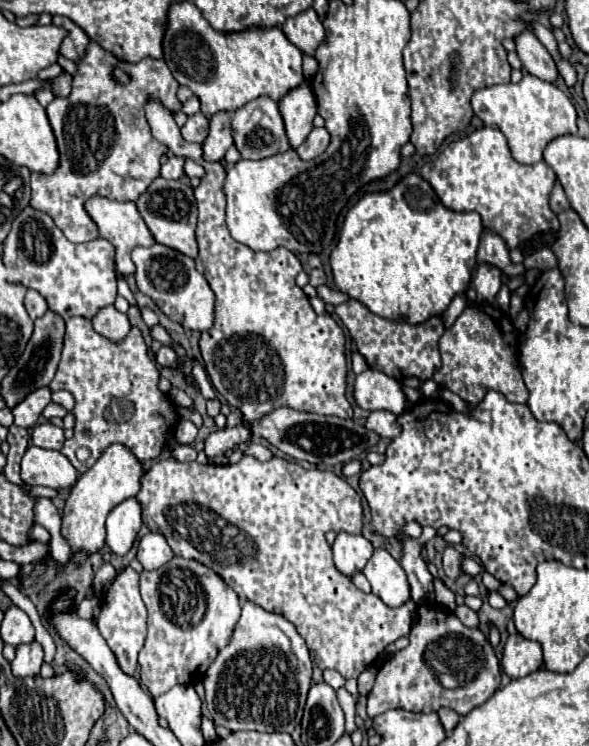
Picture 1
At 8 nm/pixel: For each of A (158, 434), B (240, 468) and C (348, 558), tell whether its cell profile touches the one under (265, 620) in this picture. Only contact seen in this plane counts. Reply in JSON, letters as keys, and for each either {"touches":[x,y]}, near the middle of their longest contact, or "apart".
{"A":"apart","B":{"touches":[288,622]},"C":"apart"}

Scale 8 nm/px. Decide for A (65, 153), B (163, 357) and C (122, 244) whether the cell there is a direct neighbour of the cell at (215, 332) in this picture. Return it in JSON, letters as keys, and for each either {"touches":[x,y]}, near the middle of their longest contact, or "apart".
{"A":{"touches":[149,124]},"B":"apart","C":"apart"}

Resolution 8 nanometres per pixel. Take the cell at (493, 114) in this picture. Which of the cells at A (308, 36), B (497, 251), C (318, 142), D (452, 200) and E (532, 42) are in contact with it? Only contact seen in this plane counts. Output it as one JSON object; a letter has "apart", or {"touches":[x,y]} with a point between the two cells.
{"A":"apart","B":"apart","C":"apart","D":{"touches":[509,148]},"E":{"touches":[538,77]}}

